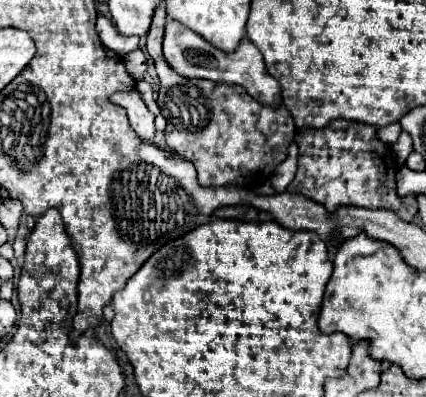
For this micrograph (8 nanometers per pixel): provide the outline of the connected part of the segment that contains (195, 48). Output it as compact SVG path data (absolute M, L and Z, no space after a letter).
M168 19L166 35L164 35L164 57L166 57L168 65L172 67L172 71L176 71L178 75L182 75L186 79L210 79L210 81L234 83L234 85L242 85L262 105L276 107L282 103L280 83L272 75L268 75L260 51L254 47L254 43L248 37L244 37L240 41L236 51L226 53L226 51L214 47L212 43L208 43L206 39L202 39L200 35L196 35L194 31L190 31L188 27L184 27L182 23Z

